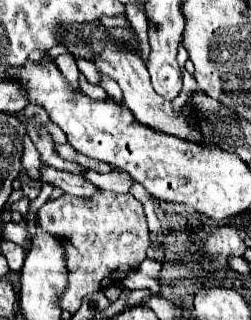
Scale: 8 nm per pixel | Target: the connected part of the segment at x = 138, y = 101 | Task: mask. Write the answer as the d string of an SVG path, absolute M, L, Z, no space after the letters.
M106 41L106 49L102 51L100 57L94 59L94 63L96 63L96 67L98 67L104 75L112 77L112 79L120 85L120 89L122 89L122 93L124 93L124 105L134 113L134 117L136 117L142 125L148 125L148 127L154 129L154 131L160 131L160 133L166 133L166 135L174 135L174 137L180 137L180 139L186 139L186 141L196 141L196 143L198 143L198 141L204 141L202 133L196 131L196 129L188 123L186 115L184 115L182 111L176 113L176 111L172 109L172 103L166 101L164 97L160 97L160 95L152 89L150 75L148 75L148 69L146 69L146 63L142 61L142 57L138 57L138 55L132 53L132 51L126 51L122 45L116 45L116 43L112 43L112 41Z

